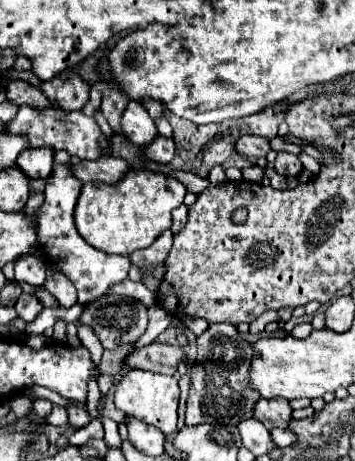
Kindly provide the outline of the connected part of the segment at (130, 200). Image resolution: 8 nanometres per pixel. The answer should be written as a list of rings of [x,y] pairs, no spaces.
[[[129,169],[123,175],[123,179],[113,185],[99,183],[99,181],[91,181],[83,185],[75,207],[75,225],[79,235],[95,249],[113,255],[131,255],[137,249],[149,247],[165,229],[171,227],[171,211],[183,203],[185,195],[187,195],[185,185],[175,177],[155,173],[149,169]]]

